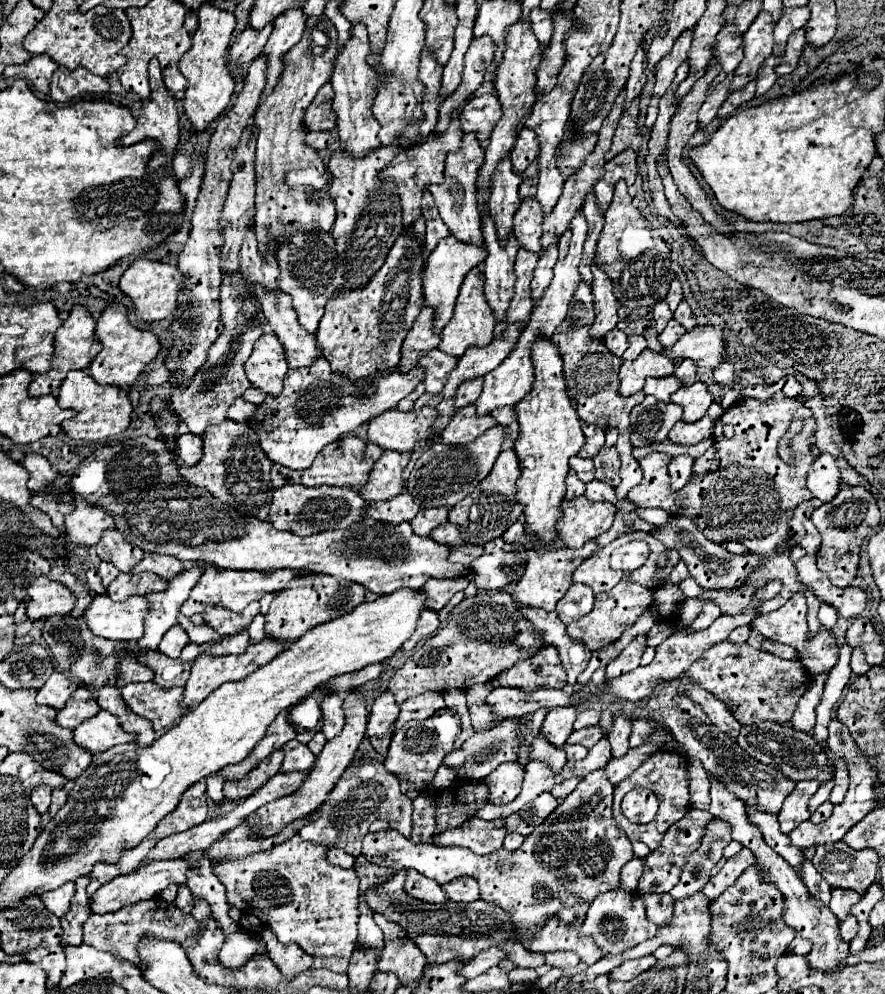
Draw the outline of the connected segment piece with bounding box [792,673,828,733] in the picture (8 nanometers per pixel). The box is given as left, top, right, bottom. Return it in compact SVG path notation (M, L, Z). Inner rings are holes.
M828 673L812 675L812 681L810 681L806 693L800 697L798 707L796 707L794 715L792 715L792 725L794 725L794 729L812 733L814 723L816 723L814 709L816 709L816 705L820 703L820 697L822 697L822 689L824 689L826 679L828 679Z

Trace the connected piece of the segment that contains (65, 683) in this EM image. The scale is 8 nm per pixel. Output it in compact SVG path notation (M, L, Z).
M54 671L50 679L44 683L44 687L36 695L38 705L48 705L54 709L62 709L66 701L72 697L74 689L78 687L78 681L74 681L68 673Z

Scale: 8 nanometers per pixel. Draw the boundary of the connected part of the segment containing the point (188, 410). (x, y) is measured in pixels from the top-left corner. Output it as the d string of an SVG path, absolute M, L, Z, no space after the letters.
M236 277L224 279L222 293L220 293L224 331L210 347L208 359L196 371L196 375L190 379L190 383L186 387L178 387L170 397L172 409L176 411L178 419L194 435L202 435L206 431L206 427L212 423L222 423L226 419L226 411L234 403L234 399L242 397L244 391L250 387L250 381L244 375L244 363L252 353L254 341L264 331L262 331L262 325L256 321L256 299L248 295L248 285L244 285L240 281L242 279L236 279Z

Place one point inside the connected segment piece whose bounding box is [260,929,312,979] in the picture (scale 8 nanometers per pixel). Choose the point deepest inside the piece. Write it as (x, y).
(289, 959)

